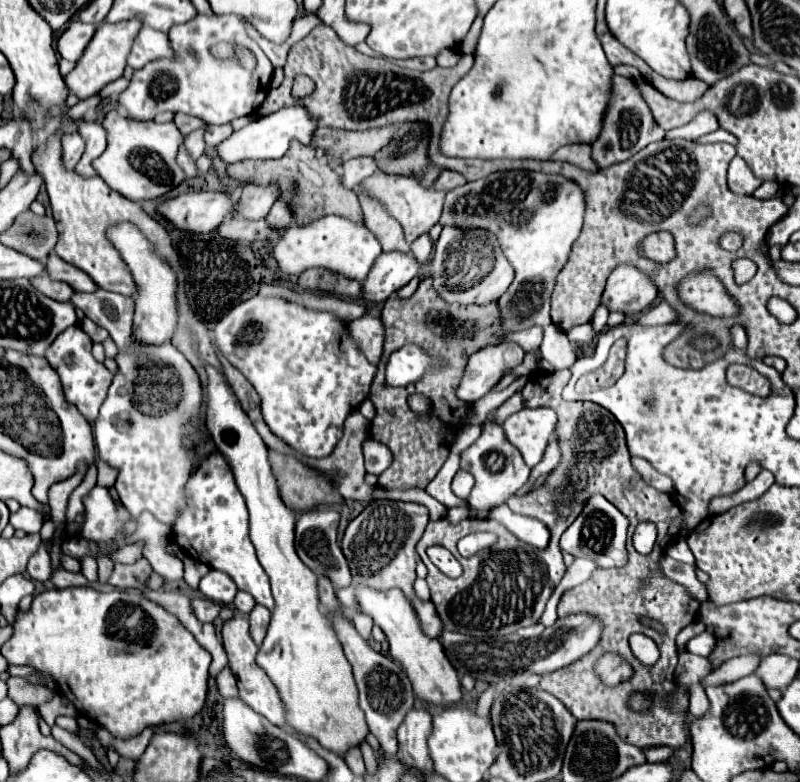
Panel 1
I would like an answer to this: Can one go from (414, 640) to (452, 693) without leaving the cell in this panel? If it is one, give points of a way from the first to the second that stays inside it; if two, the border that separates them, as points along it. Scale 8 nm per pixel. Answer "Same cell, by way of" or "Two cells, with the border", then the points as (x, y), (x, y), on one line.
Same cell, by way of (427, 666)

